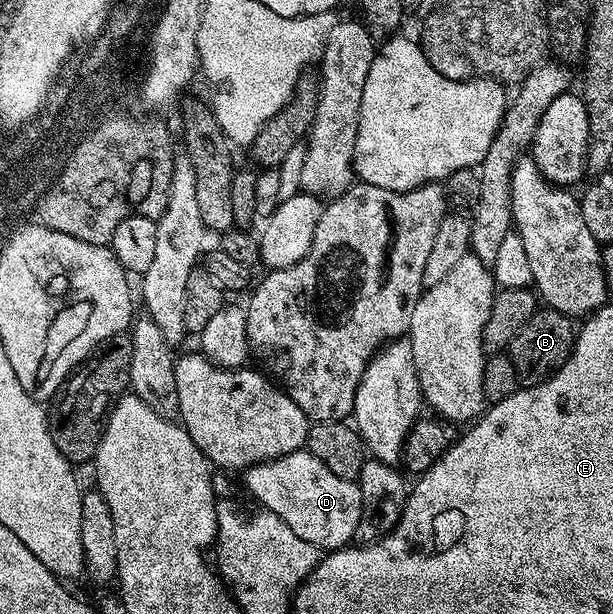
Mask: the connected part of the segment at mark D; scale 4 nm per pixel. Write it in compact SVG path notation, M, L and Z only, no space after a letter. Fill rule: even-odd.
M306 448L283 454L281 458L271 458L269 462L257 462L247 467L243 474L249 492L260 501L259 505L274 512L287 526L294 528L302 540L319 546L321 551L331 552L349 545L355 539L358 520L362 516L359 485L342 476L334 476L334 472L330 472L330 468L326 468L326 464L322 464L322 460L318 460Z

